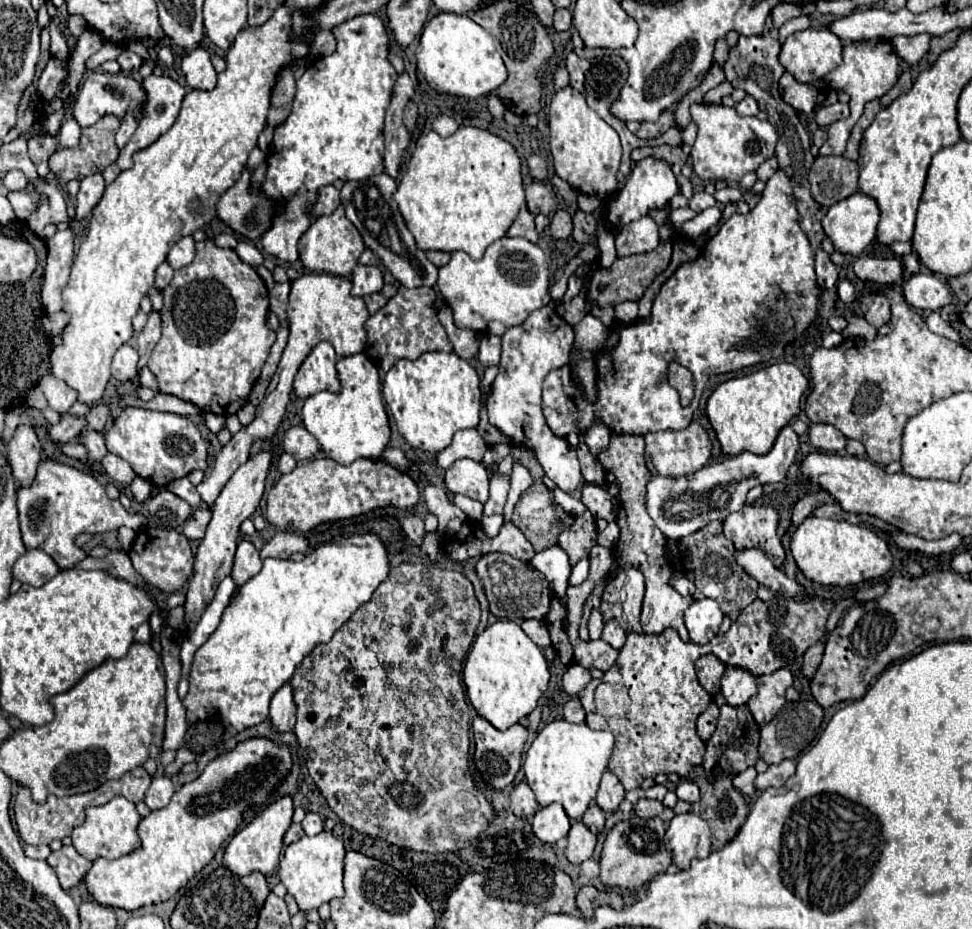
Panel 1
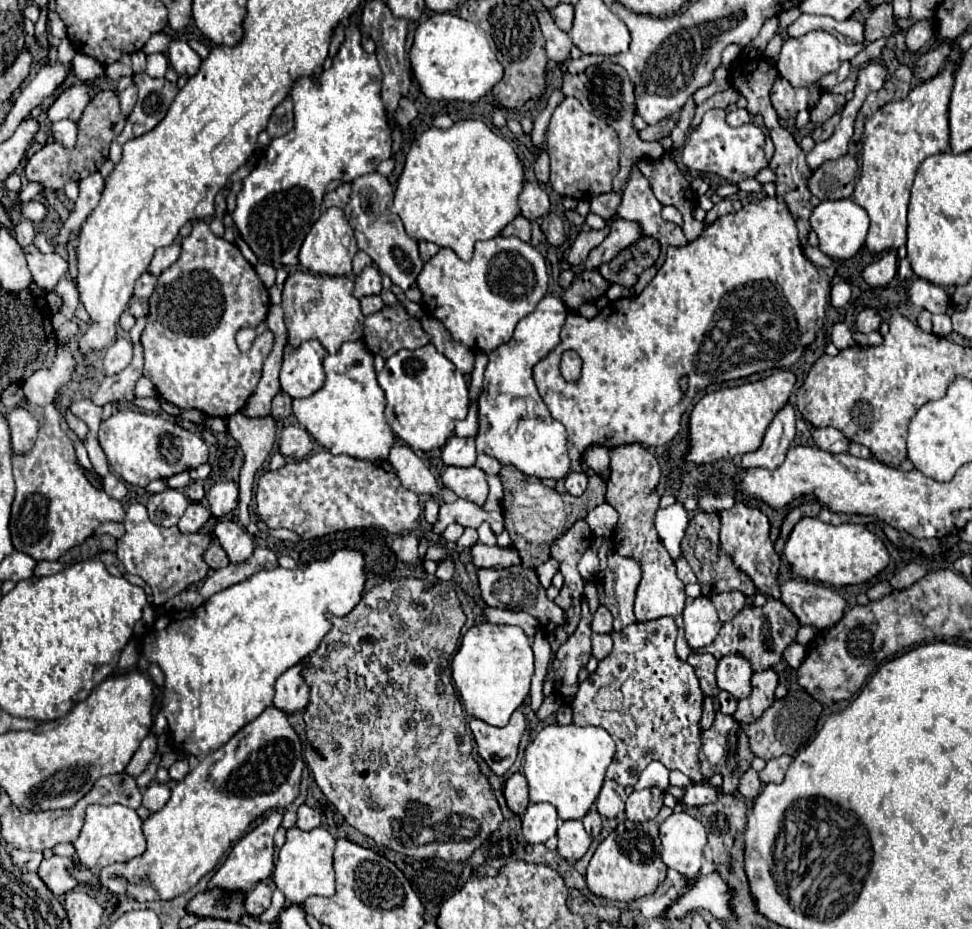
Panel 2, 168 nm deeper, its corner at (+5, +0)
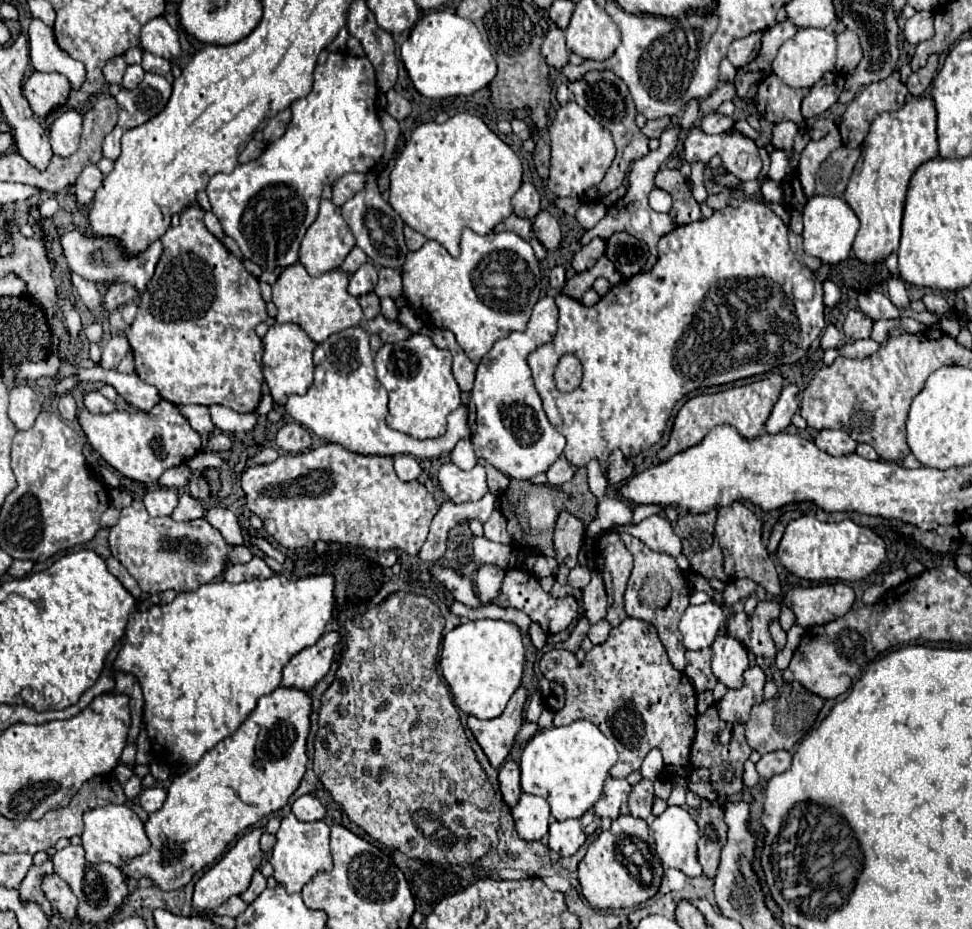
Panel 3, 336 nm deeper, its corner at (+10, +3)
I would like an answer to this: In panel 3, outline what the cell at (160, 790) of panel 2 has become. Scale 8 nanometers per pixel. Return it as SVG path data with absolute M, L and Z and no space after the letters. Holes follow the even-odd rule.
M154 785L154 787L148 787L140 793L140 805L146 813L154 813L158 811L162 805L164 805L164 799L166 799L166 791L160 787L160 785Z

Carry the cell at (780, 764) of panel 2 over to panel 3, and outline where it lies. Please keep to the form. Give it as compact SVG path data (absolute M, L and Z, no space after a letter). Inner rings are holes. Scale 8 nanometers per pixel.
M772 751L772 753L766 753L760 757L760 761L756 763L756 771L760 777L770 779L770 777L790 769L790 763L792 763L792 755L788 751Z

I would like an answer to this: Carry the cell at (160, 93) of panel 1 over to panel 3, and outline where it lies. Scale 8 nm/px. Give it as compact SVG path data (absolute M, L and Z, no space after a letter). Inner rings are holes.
M146 73L142 83L134 89L120 89L116 95L118 103L118 123L112 133L106 135L104 139L104 157L108 159L118 159L120 153L120 137L128 131L134 129L152 117L156 117L168 103L172 93L172 85L168 83L166 77Z

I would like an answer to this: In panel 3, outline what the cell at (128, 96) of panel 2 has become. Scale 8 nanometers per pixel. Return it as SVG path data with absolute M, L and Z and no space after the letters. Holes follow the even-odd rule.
M128 65L122 85L124 85L126 89L134 89L134 87L142 81L142 77L144 77L144 69L142 69L140 65Z

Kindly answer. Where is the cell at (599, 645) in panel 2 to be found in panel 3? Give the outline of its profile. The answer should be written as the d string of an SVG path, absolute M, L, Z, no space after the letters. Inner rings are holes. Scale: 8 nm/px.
M600 619L598 623L594 623L592 627L590 627L590 631L588 631L588 637L590 637L590 641L594 643L594 645L600 645L600 643L604 643L606 641L606 637L608 637L608 633L610 633L610 623L606 621L606 619Z

